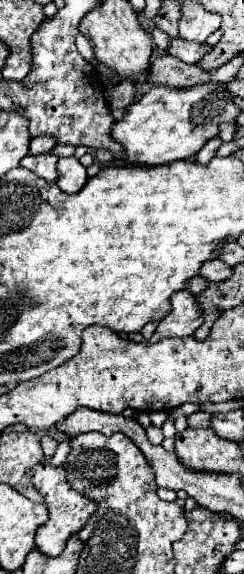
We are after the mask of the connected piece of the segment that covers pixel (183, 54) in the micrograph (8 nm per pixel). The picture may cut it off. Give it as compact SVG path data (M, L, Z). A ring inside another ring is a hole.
M170 37L170 45L168 45L168 53L186 63L198 63L200 57L208 53L208 49L210 49L210 45L206 45L206 43L202 43L202 45L190 43L182 37Z

